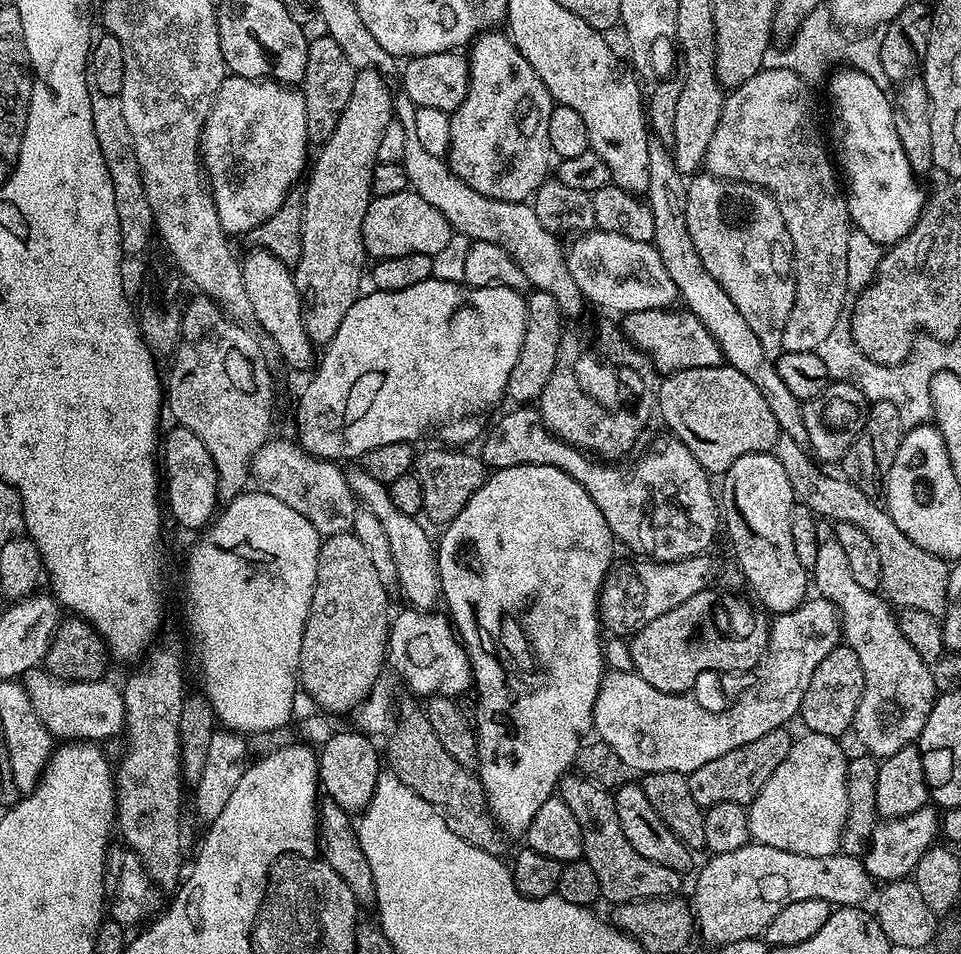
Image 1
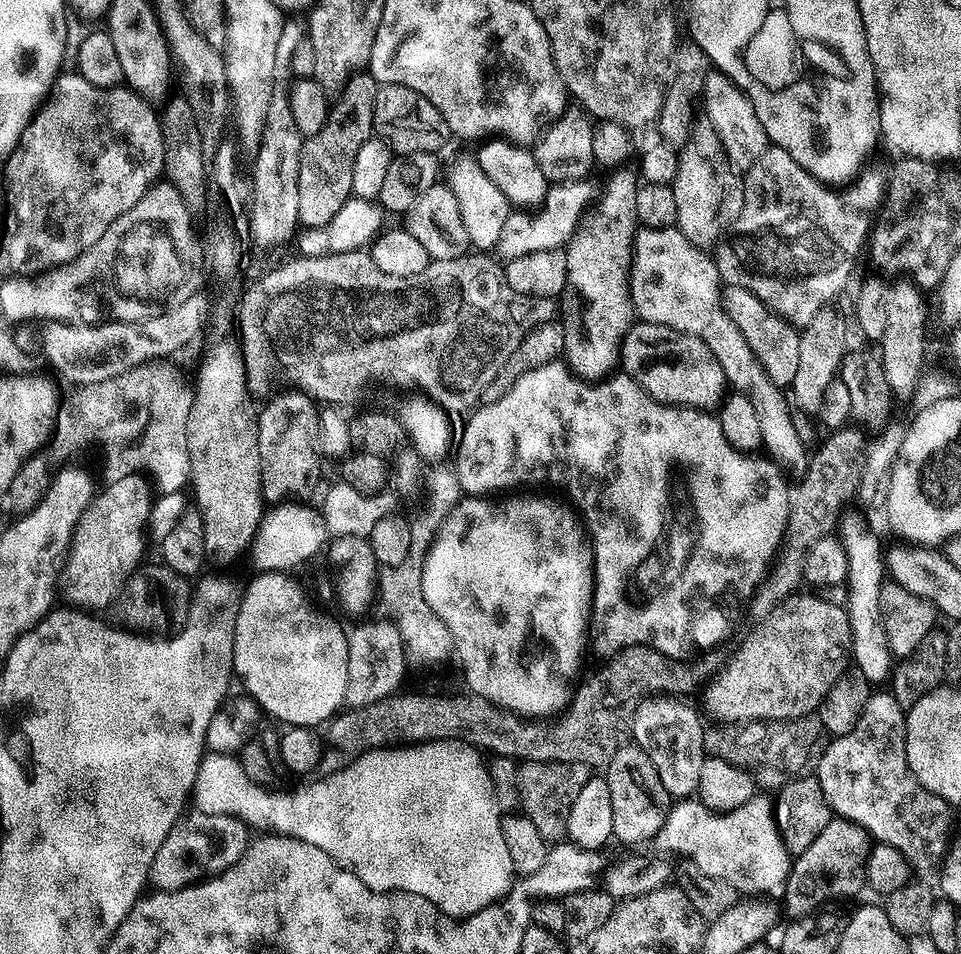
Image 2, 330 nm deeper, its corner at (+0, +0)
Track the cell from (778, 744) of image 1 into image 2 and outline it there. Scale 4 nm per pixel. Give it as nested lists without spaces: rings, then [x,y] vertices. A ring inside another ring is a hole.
[[[819,715],[803,716],[797,720],[770,720],[767,722],[749,722],[731,726],[712,726],[704,733],[705,750],[709,757],[716,756],[734,766],[741,768],[756,780],[761,789],[779,790],[792,780],[811,776],[817,771],[819,760],[829,743]]]

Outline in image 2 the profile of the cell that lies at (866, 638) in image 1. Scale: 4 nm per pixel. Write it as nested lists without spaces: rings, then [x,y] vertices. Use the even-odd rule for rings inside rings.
[[[641,227],[636,233],[630,273],[633,313],[645,324],[666,326],[674,334],[693,336],[703,342],[718,358],[725,381],[737,393],[750,398],[762,429],[762,448],[773,464],[785,473],[803,474],[808,468],[809,449],[794,431],[793,409],[785,389],[779,388],[762,370],[750,346],[724,311],[722,281],[715,259],[705,249],[689,242],[679,228]]]

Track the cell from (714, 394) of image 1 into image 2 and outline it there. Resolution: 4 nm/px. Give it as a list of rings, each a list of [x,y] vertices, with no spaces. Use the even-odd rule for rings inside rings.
[[[635,323],[620,345],[620,364],[659,404],[716,410],[726,396],[724,371],[718,366],[718,358],[698,338],[674,334],[666,326]]]

